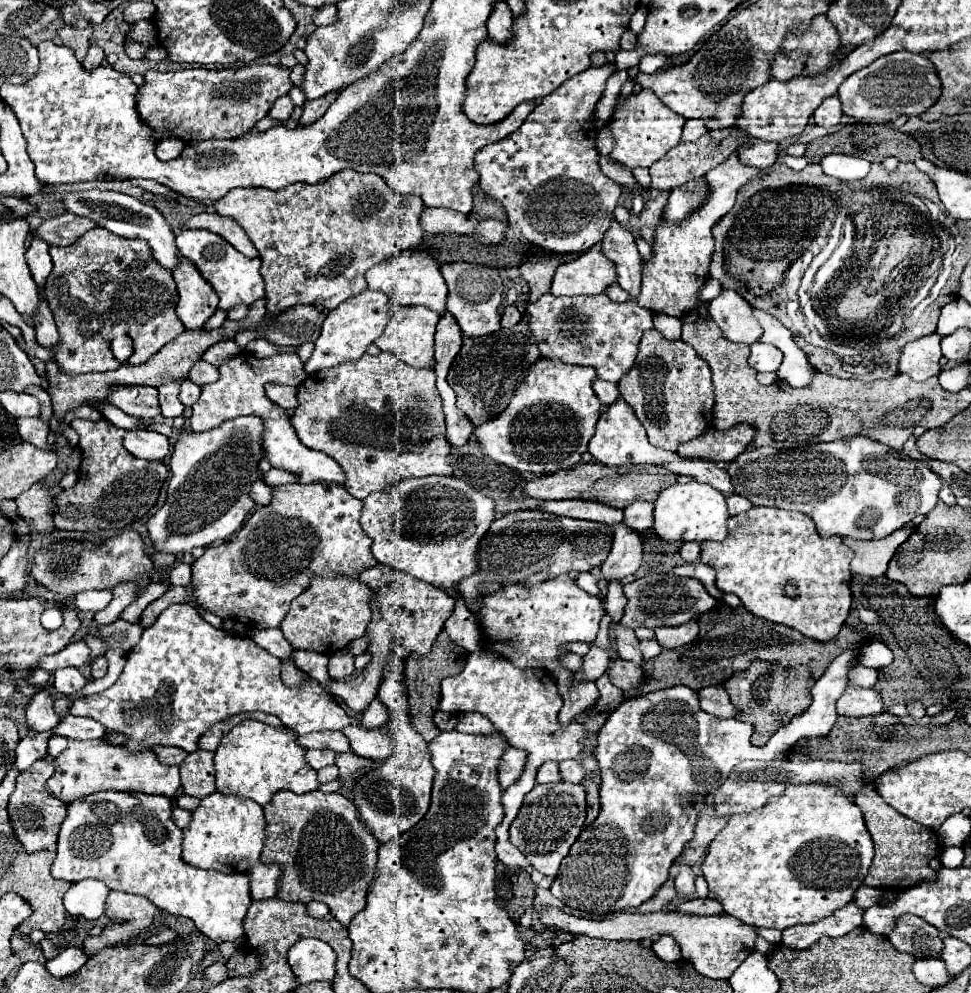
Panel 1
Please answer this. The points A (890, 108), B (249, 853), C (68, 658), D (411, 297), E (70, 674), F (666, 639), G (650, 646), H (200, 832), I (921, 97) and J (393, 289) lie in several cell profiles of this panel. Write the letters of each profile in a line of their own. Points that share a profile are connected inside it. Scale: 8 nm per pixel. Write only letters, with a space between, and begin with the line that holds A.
A I
B H
C
D J
E
F
G

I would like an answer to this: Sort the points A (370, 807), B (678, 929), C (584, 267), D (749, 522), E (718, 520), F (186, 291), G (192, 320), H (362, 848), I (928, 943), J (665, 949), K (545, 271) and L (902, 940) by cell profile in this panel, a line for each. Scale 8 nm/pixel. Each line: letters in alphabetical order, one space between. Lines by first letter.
A
B
C
D
E
F G
H
I L
J
K

